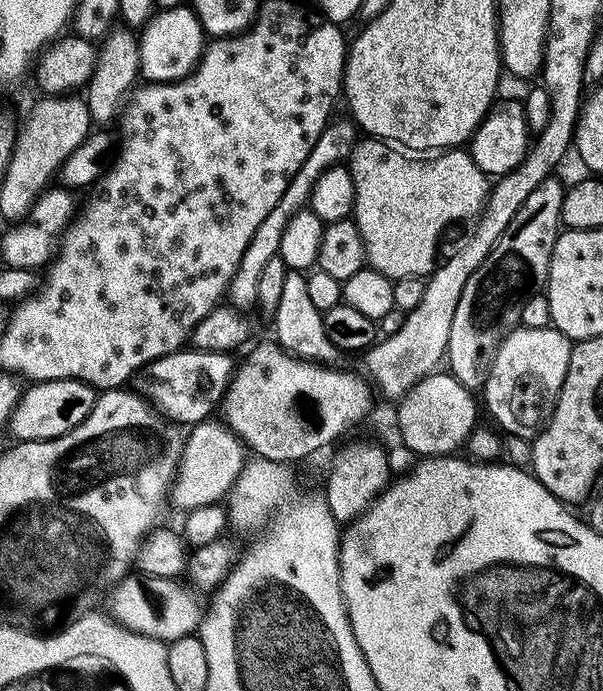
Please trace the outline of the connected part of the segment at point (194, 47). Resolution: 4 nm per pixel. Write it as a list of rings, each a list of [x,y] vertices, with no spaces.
[[[191,7],[164,8],[151,17],[148,25],[143,25],[144,33],[139,33],[140,74],[145,81],[154,84],[169,84],[171,80],[180,80],[196,69],[196,64],[206,47],[206,33],[200,25],[200,19]]]

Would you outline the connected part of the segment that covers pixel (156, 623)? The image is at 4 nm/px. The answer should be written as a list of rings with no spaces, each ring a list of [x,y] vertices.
[[[129,574],[121,578],[117,584],[107,593],[106,604],[108,600],[107,615],[115,620],[126,630],[137,632],[143,636],[149,636],[155,640],[163,640],[171,642],[182,638],[183,636],[193,635],[199,629],[202,619],[202,604],[198,599],[197,593],[191,587],[180,585],[179,579],[173,578],[167,580],[166,578],[158,578],[157,576],[146,576],[143,574]]]

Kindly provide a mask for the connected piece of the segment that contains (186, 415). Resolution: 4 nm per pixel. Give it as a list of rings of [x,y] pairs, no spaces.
[[[171,352],[152,361],[152,376],[137,375],[134,385],[136,384],[137,390],[153,404],[149,405],[157,413],[167,417],[171,423],[177,426],[195,426],[209,419],[221,407],[221,400],[227,394],[228,384],[234,373],[232,359],[227,352]]]

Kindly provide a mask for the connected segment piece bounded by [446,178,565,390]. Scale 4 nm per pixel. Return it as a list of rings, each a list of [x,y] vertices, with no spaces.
[[[544,178],[533,183],[526,202],[517,212],[511,213],[508,225],[497,239],[489,256],[485,258],[466,282],[458,306],[453,316],[453,325],[450,326],[450,336],[446,353],[447,371],[451,373],[462,386],[471,390],[483,389],[488,380],[488,371],[492,368],[494,358],[498,354],[500,344],[510,335],[512,329],[520,324],[522,306],[530,302],[530,298],[541,295],[548,282],[548,271],[552,261],[552,251],[556,240],[562,231],[560,215],[562,214],[562,198],[565,185],[559,184],[556,178]]]

